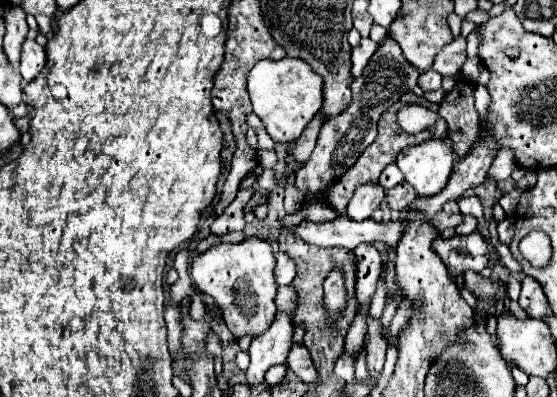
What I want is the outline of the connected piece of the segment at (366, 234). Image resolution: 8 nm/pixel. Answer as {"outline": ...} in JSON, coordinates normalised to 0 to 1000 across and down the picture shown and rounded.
{"outline":[[[605,549],[594,559],[555,559],[544,554],[537,569],[519,574],[522,584],[537,589],[548,610],[576,620],[576,625],[627,625],[634,630],[648,610],[691,610],[695,620],[706,620],[720,605],[724,589],[724,559],[670,559],[670,554],[627,554],[627,549]]]}

